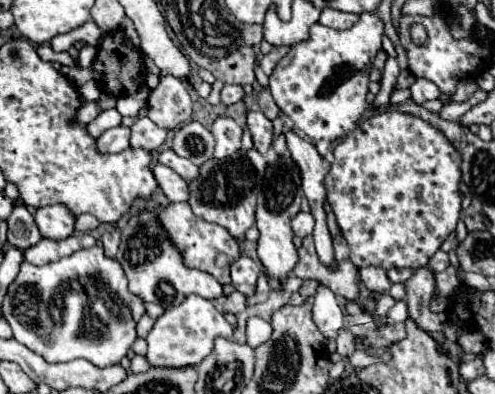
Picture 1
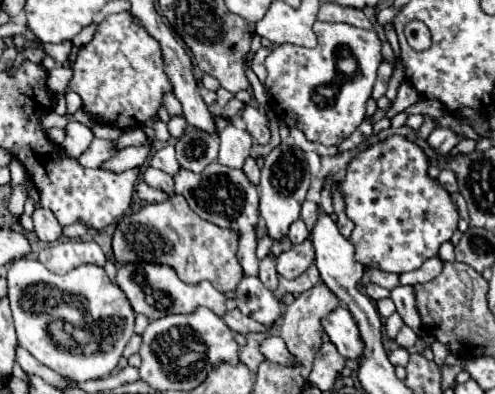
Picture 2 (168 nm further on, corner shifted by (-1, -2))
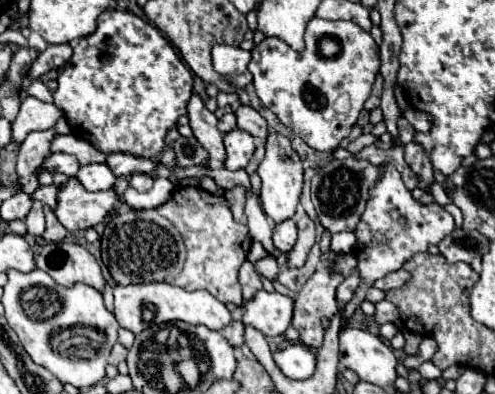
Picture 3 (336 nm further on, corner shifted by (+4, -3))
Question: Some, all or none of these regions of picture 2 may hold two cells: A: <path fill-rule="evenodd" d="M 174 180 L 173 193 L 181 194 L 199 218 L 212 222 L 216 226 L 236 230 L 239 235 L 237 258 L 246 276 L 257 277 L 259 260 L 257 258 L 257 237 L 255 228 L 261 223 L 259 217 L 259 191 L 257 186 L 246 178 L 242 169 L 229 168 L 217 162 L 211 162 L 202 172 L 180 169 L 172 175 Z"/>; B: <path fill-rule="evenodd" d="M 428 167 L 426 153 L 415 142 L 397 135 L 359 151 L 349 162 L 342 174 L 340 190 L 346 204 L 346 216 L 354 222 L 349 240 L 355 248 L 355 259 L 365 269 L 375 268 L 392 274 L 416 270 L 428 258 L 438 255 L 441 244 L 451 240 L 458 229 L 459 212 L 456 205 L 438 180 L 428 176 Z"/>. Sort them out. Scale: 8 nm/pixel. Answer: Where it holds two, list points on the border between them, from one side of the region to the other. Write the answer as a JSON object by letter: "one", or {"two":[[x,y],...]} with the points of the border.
{"A":"one","B":"one"}

